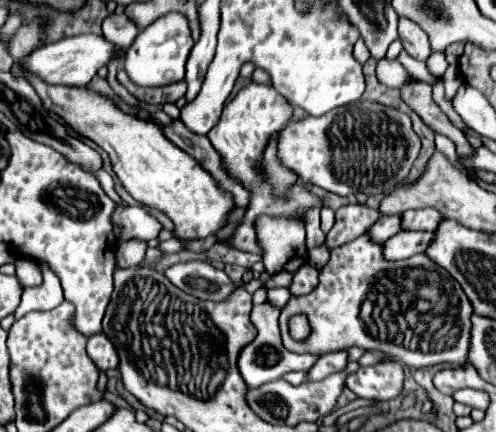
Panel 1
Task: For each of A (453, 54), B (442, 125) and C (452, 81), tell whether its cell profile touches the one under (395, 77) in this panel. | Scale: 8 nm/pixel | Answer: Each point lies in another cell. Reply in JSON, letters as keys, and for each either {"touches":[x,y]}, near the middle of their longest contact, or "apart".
{"A":"apart","B":{"touches":[406,83]},"C":"apart"}

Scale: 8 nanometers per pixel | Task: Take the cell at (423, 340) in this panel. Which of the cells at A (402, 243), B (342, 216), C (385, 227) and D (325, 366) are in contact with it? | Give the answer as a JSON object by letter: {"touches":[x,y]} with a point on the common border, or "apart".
{"A":{"touches":[398,259]},"B":{"touches":[349,241]},"C":{"touches":[373,238]},"D":{"touches":[334,350]}}

